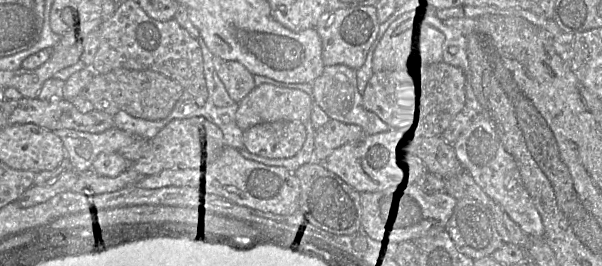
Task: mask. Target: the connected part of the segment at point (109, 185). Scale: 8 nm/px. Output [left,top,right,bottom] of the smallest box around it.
[72,166,144,195]

